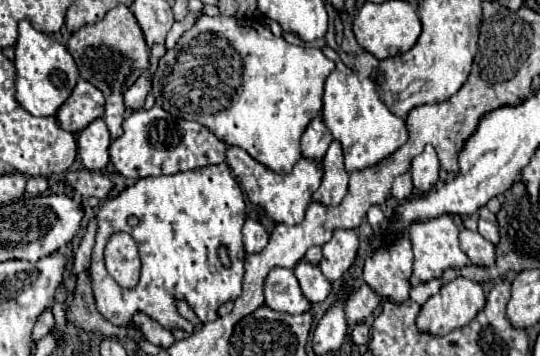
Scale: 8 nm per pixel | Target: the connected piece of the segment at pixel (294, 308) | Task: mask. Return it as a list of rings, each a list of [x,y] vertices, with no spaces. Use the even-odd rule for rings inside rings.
[[[285,267],[271,269],[271,273],[265,277],[263,293],[265,293],[265,305],[275,311],[301,315],[303,311],[309,309],[309,301],[303,297],[299,281],[291,269]]]

